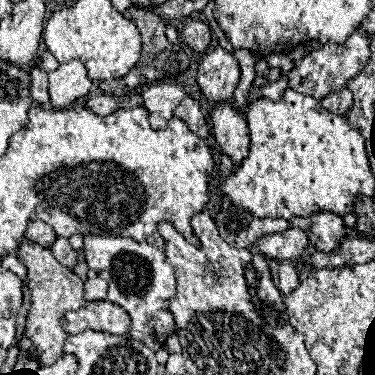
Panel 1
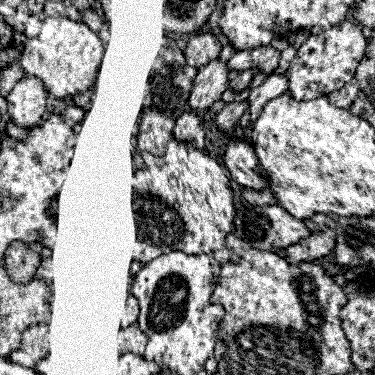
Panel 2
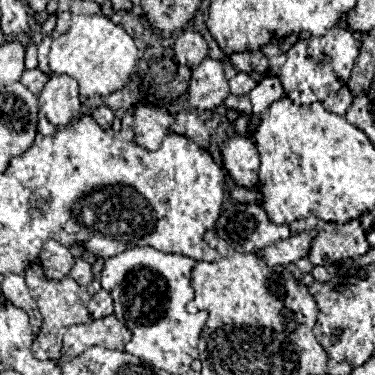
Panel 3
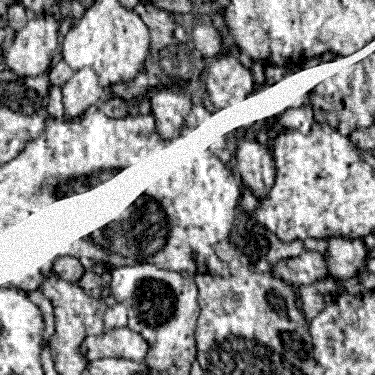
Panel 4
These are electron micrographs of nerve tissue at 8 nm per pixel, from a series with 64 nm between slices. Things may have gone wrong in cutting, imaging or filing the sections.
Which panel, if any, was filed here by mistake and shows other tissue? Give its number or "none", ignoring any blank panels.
none

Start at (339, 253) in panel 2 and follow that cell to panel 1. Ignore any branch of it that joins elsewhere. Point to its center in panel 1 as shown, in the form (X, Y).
(325, 230)

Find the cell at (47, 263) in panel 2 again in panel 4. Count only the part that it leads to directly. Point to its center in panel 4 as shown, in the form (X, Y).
(91, 284)

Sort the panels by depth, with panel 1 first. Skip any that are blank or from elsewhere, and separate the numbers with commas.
1, 4, 3, 2

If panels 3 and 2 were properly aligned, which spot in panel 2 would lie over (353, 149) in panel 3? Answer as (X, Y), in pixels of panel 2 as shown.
(356, 141)

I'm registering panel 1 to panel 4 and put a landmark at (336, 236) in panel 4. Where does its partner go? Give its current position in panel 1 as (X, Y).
(319, 216)

